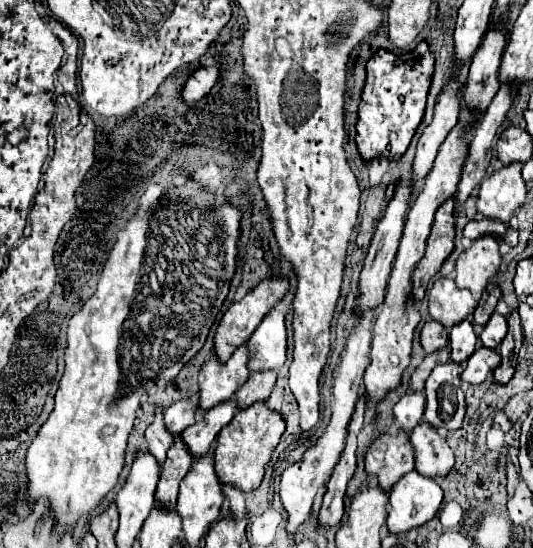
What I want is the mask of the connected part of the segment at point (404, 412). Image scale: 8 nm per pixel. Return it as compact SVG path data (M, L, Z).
M408 391L394 407L394 417L400 425L400 431L410 433L424 417L424 393Z

